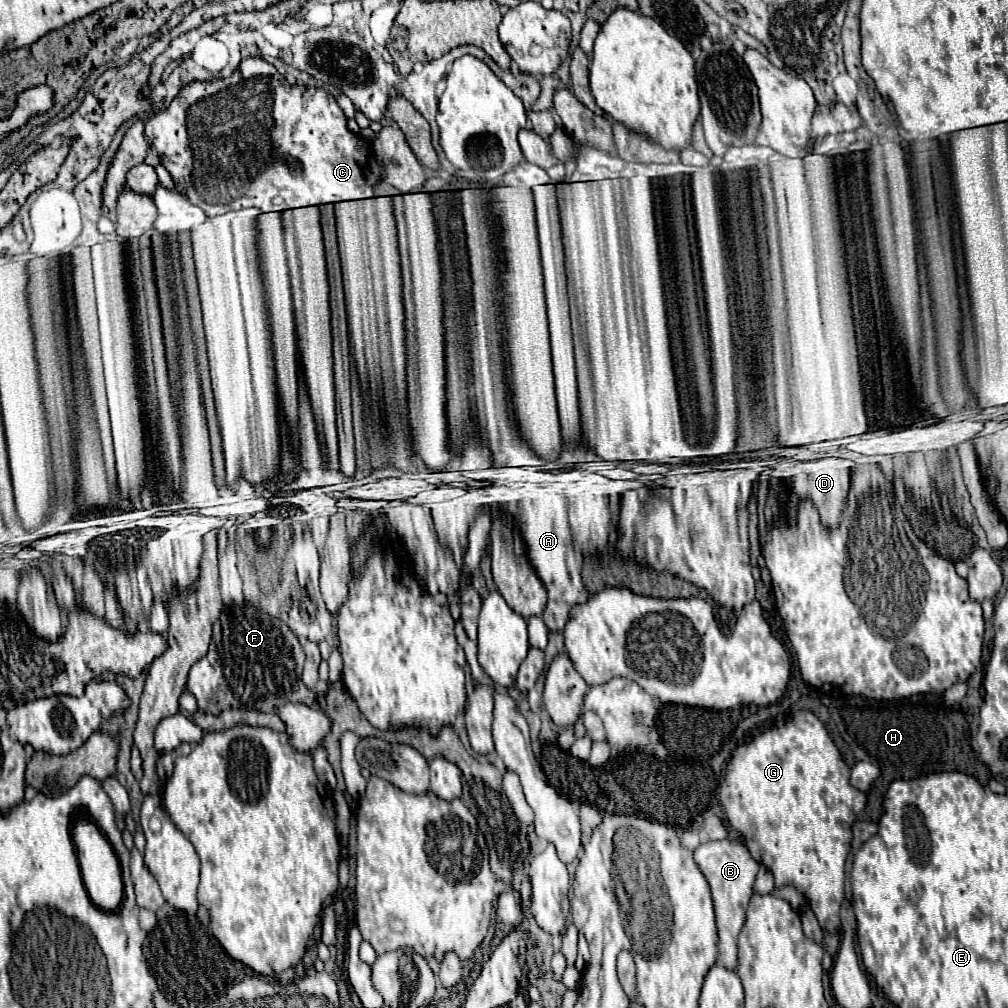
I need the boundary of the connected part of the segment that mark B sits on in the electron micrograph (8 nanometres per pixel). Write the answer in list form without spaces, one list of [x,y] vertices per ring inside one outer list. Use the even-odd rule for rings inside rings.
[[[732,839],[702,843],[694,851],[694,859],[696,859],[700,871],[704,873],[704,877],[710,883],[710,889],[712,889],[716,927],[718,927],[718,961],[728,969],[736,969],[736,943],[738,943],[740,929],[744,925],[748,901],[754,893],[752,887],[754,887],[754,879],[756,879],[760,865],[750,855],[750,851],[746,849],[744,843],[732,841]]]

